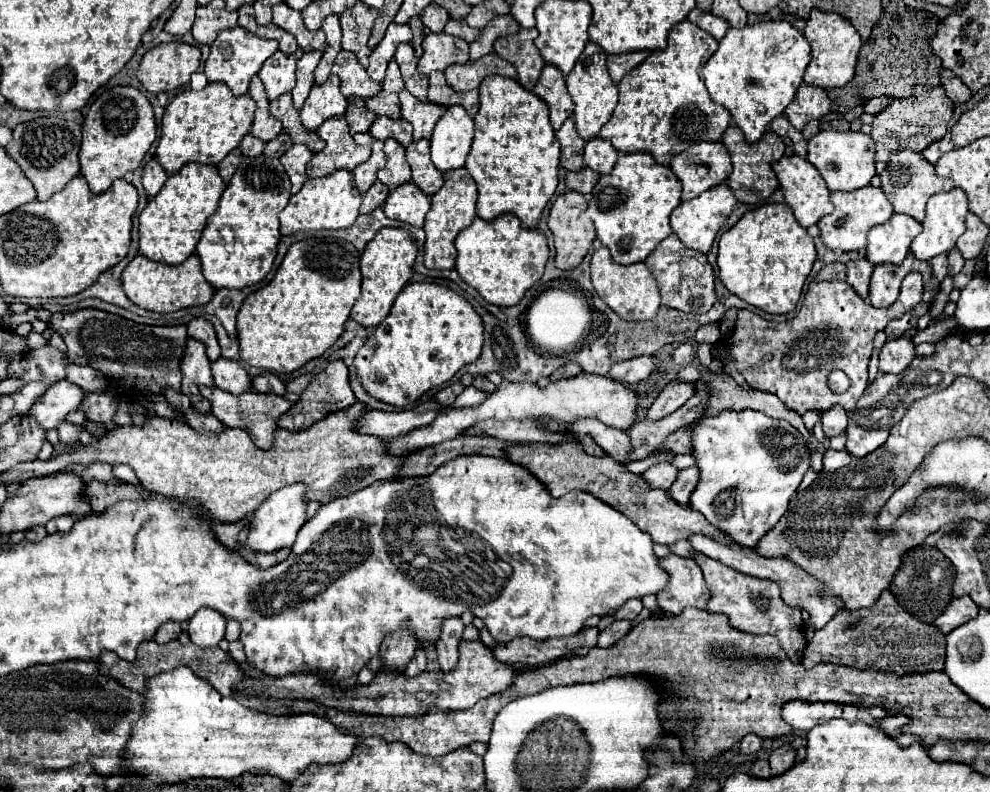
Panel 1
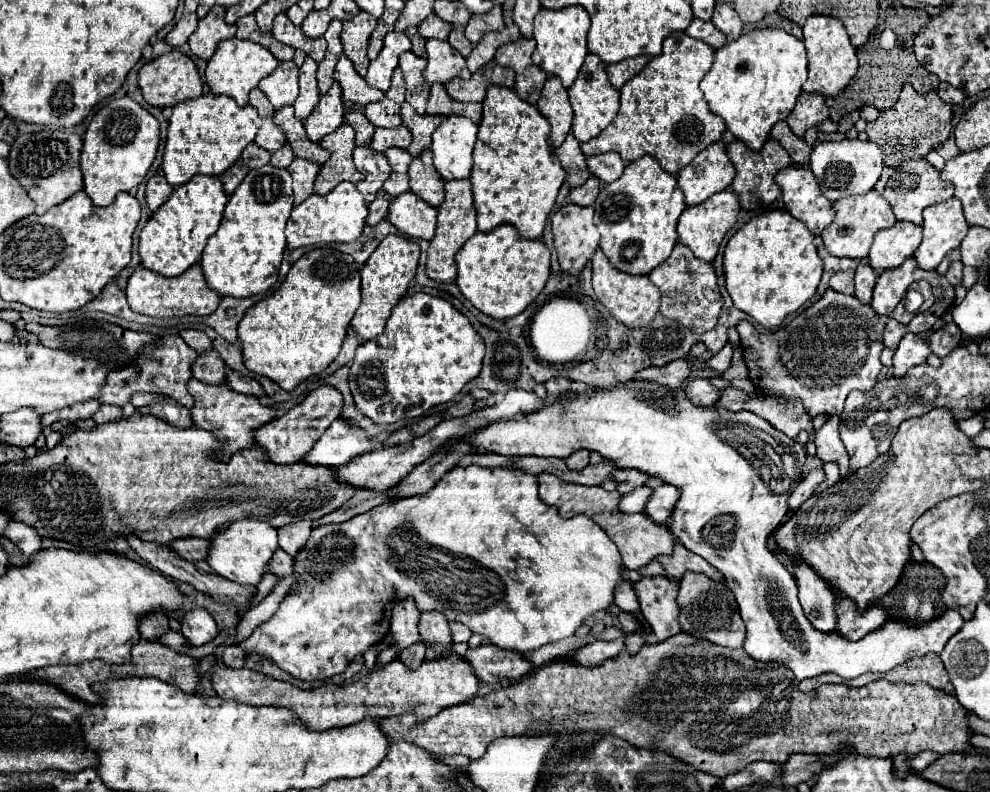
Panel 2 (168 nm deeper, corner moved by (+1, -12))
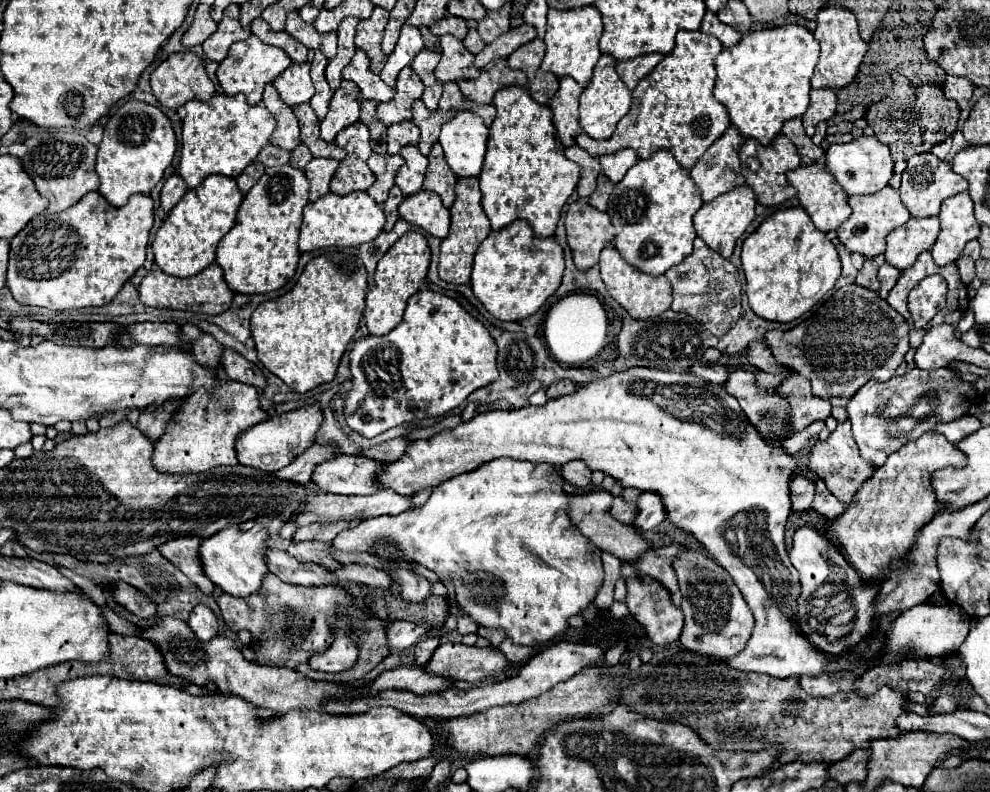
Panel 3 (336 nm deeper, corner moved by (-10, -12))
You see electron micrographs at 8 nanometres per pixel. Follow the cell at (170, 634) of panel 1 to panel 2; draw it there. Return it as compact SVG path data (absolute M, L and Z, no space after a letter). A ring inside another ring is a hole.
M162 612L146 616L146 622L140 624L142 638L146 638L150 642L156 642L168 630L170 630L170 618L166 614L162 614Z

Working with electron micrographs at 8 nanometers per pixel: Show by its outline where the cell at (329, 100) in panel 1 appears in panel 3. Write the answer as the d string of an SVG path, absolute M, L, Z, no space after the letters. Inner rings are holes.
M341 80L341 86L335 90L329 112L321 120L321 136L327 142L333 142L337 132L355 124L359 120L359 90L351 80Z

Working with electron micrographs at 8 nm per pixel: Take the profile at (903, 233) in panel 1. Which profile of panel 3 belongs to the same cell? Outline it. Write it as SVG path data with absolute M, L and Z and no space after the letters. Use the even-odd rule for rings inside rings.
M911 218L897 230L891 230L887 234L887 250L885 250L885 260L899 268L905 270L915 264L917 256L925 250L931 250L939 234L939 218Z

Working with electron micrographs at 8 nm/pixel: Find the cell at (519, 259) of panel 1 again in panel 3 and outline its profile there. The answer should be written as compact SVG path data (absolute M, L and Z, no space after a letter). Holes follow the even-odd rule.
M515 220L501 230L493 230L481 242L473 262L471 288L495 318L517 322L535 314L559 288L563 270L565 260L559 242L555 238L537 238L527 222Z

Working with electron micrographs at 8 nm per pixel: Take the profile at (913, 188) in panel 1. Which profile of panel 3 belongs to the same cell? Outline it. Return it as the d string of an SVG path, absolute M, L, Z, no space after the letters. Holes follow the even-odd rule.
M931 152L917 154L915 158L907 160L907 168L903 170L903 180L901 180L901 200L915 218L927 218L927 216L937 216L939 206L945 198L955 196L959 192L967 190L967 180L951 170L951 164L945 160L939 160Z

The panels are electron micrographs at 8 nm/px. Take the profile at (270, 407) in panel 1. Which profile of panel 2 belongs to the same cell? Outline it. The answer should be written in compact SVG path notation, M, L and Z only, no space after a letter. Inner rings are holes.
M192 378L188 382L188 392L194 396L194 406L190 410L194 426L196 428L218 428L212 434L216 434L216 438L224 438L224 442L228 442L228 446L224 446L224 458L230 458L232 454L236 454L240 450L252 448L256 444L254 428L260 428L276 418L274 408L260 404L258 398L254 398L254 396L238 394L238 392L230 390L228 386L212 388L212 386L206 386L204 382Z

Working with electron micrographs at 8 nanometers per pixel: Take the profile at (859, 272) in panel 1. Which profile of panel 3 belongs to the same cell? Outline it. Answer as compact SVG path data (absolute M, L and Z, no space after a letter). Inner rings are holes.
M887 262L879 268L879 280L881 280L881 288L879 288L879 296L887 298L887 294L891 292L891 288L897 284L899 280L899 270L895 266L889 266Z

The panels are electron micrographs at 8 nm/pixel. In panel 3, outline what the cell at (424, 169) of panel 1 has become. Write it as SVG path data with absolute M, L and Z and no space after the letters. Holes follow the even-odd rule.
M433 144L427 158L429 158L429 168L425 174L425 186L423 188L437 192L443 200L443 206L451 208L455 202L455 190L453 188L455 188L457 176L451 172L449 164L445 162L441 144Z

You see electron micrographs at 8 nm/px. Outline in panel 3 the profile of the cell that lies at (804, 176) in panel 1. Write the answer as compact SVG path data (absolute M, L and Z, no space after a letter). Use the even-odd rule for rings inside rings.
M817 160L809 166L799 166L791 172L787 172L787 180L791 182L791 186L797 188L797 196L801 206L805 208L805 212L811 216L813 224L821 230L821 232L831 232L837 230L841 226L841 222L845 222L851 216L851 208L847 204L847 194L845 190L837 184L835 178L831 178L831 174L825 168L823 160Z

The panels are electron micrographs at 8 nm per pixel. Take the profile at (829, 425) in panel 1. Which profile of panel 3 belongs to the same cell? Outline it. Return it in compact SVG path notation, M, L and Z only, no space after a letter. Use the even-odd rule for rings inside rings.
M849 420L837 424L837 428L831 432L831 436L829 436L825 442L817 440L817 442L811 446L807 468L809 468L817 478L821 478L821 480L827 484L829 492L831 492L833 496L837 496L843 504L851 504L851 500L853 500L857 488L859 488L859 486L873 474L873 470L875 470L875 466L873 466L871 462L867 462L867 460L861 458L859 448L857 448L857 444L855 444L855 440L853 440L853 434L851 434L851 422L849 422Z

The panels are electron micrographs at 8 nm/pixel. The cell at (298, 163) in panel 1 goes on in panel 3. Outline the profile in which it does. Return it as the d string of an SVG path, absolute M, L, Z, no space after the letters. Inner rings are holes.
M313 158L305 166L305 174L307 174L307 180L311 184L309 202L315 202L315 200L319 200L321 196L325 196L329 192L329 182L331 182L337 166L339 166L339 162L323 160L323 158Z

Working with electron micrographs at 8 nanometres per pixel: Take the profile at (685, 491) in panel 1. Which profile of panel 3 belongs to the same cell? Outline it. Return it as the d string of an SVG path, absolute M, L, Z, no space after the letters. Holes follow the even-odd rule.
M641 494L635 502L635 508L637 508L637 516L633 520L633 526L641 532L653 530L667 516L663 510L663 502L657 494Z

